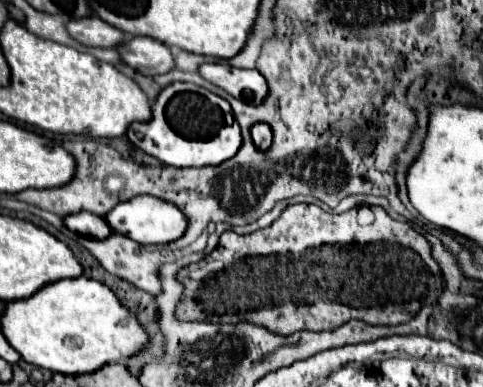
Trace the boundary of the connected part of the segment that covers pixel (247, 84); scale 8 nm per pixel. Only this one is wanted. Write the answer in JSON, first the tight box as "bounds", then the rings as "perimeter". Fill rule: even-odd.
{"bounds":[199,64,269,106],"perimeter":[[[203,64],[199,74],[231,96],[241,98],[245,104],[259,106],[259,102],[269,94],[267,82],[257,70],[241,70],[229,64]]]}

